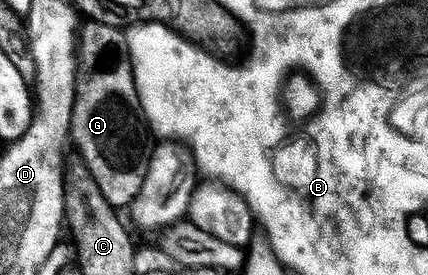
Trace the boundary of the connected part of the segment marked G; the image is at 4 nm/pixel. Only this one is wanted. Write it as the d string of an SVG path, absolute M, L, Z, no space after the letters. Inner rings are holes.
M87 21L78 36L78 87L73 105L69 139L79 150L78 158L99 182L104 197L116 209L130 208L136 197L137 181L145 172L143 131L145 120L139 103L138 85L127 54L126 37L111 21Z

